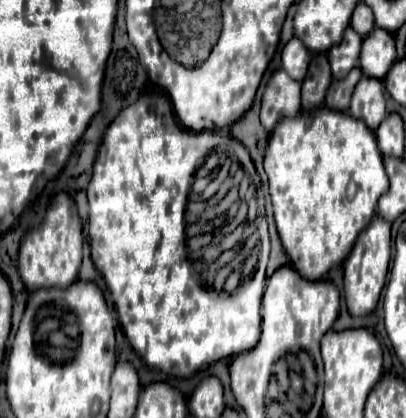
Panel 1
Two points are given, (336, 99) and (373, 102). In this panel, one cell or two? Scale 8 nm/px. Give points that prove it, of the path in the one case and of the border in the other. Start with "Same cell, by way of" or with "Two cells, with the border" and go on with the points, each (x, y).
Two cells, with the border (348, 113), (348, 109), (350, 108), (350, 103), (352, 100), (352, 93), (354, 92), (355, 86), (359, 83), (359, 80), (362, 78), (362, 76)

